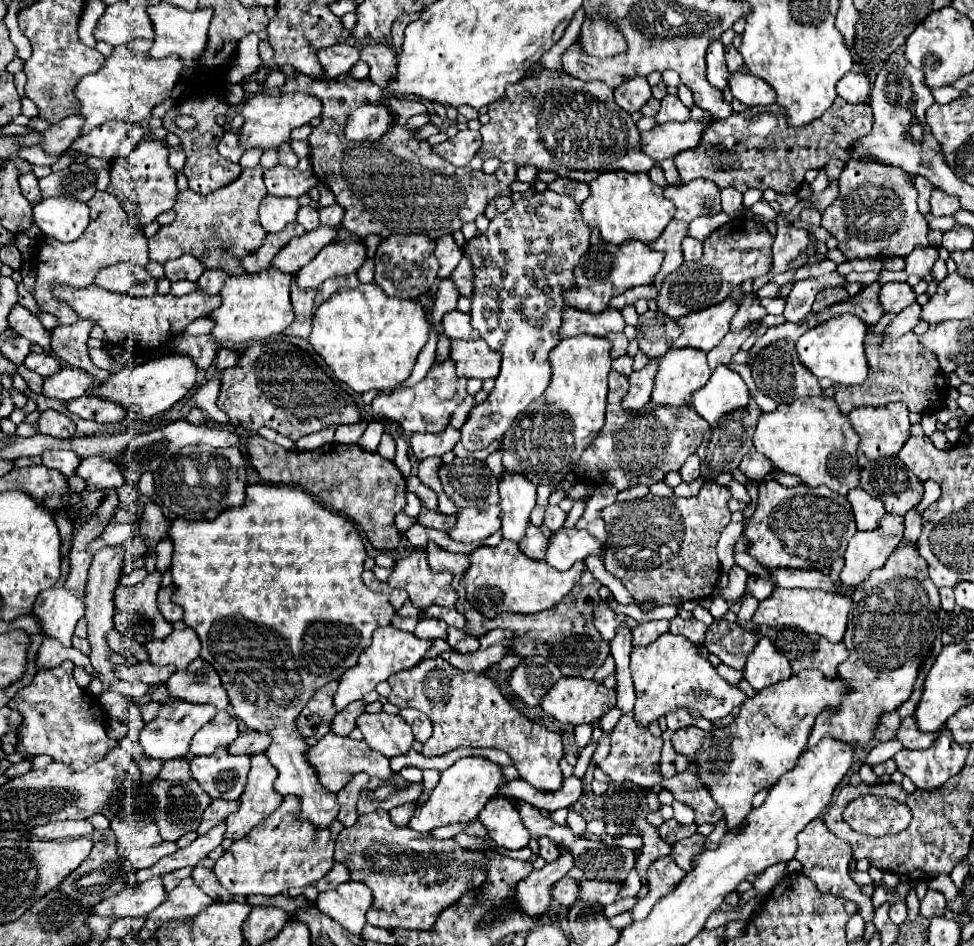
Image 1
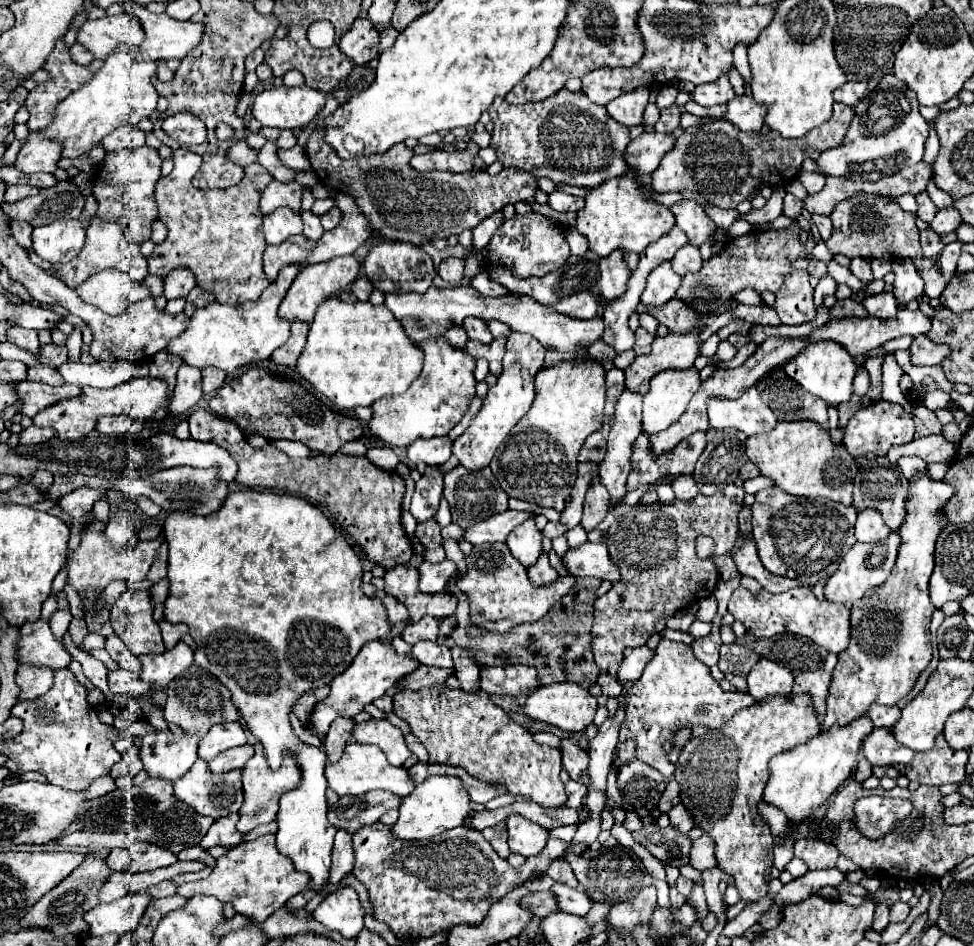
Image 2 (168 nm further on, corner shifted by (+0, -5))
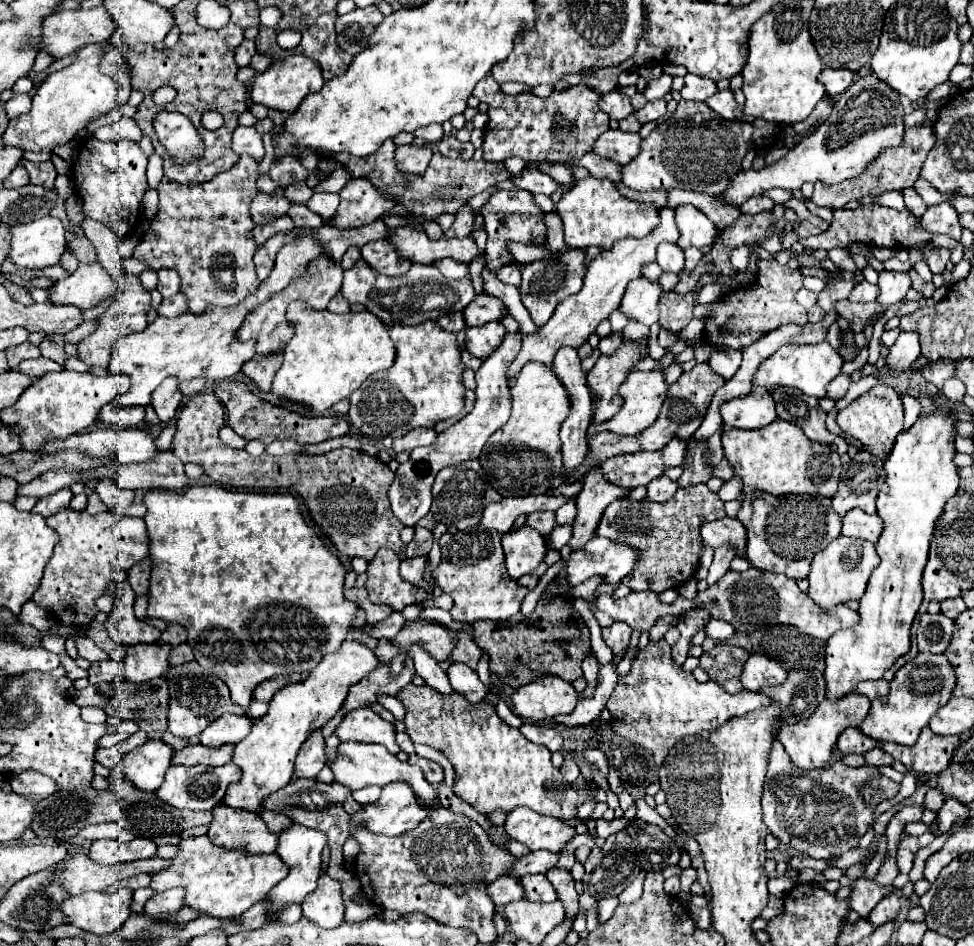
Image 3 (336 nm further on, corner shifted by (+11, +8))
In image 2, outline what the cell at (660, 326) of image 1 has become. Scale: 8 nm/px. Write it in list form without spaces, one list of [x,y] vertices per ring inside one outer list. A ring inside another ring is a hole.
[[[637,328],[637,330],[635,330],[635,344],[633,344],[635,354],[637,354],[637,356],[641,356],[641,354],[649,354],[649,350],[651,350],[651,342],[653,342],[653,340],[655,340],[653,334],[649,334],[649,332],[643,330],[643,328]]]

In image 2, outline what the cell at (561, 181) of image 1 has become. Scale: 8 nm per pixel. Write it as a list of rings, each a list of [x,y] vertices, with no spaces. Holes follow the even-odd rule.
[[[555,190],[555,192],[549,194],[549,202],[547,204],[553,210],[557,210],[557,212],[577,212],[577,210],[583,208],[585,202],[583,202],[583,198],[577,198],[577,196],[571,196],[567,192]]]

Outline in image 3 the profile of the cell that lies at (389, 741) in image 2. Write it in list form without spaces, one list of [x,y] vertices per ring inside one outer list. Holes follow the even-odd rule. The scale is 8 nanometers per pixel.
[[[356,709],[346,713],[342,723],[336,729],[340,741],[362,741],[362,743],[380,743],[390,753],[398,753],[400,747],[394,741],[394,725],[384,721],[372,709]]]

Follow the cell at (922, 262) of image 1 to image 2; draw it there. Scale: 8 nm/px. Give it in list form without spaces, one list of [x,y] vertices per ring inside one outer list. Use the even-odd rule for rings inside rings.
[[[909,258],[903,262],[893,262],[893,272],[893,294],[897,298],[899,308],[907,306],[911,300],[917,300],[923,294],[923,280],[919,278],[919,272]]]

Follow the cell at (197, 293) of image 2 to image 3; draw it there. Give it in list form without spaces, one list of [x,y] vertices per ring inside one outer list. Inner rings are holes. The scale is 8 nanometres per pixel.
[[[176,293],[174,297],[168,297],[168,299],[162,299],[162,303],[158,305],[156,313],[164,315],[164,317],[176,317],[180,313],[184,313],[188,309],[188,299],[184,297],[184,293]]]

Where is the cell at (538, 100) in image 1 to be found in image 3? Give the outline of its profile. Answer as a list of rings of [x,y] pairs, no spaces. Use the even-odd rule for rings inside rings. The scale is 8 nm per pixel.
[[[492,75],[474,87],[474,97],[488,105],[488,123],[484,129],[484,159],[498,163],[508,157],[520,157],[526,163],[550,161],[550,163],[570,163],[574,159],[592,153],[594,141],[608,131],[608,113],[598,107],[600,95],[586,85],[574,85],[566,91],[554,91],[550,97],[542,99],[530,93],[506,95]]]

